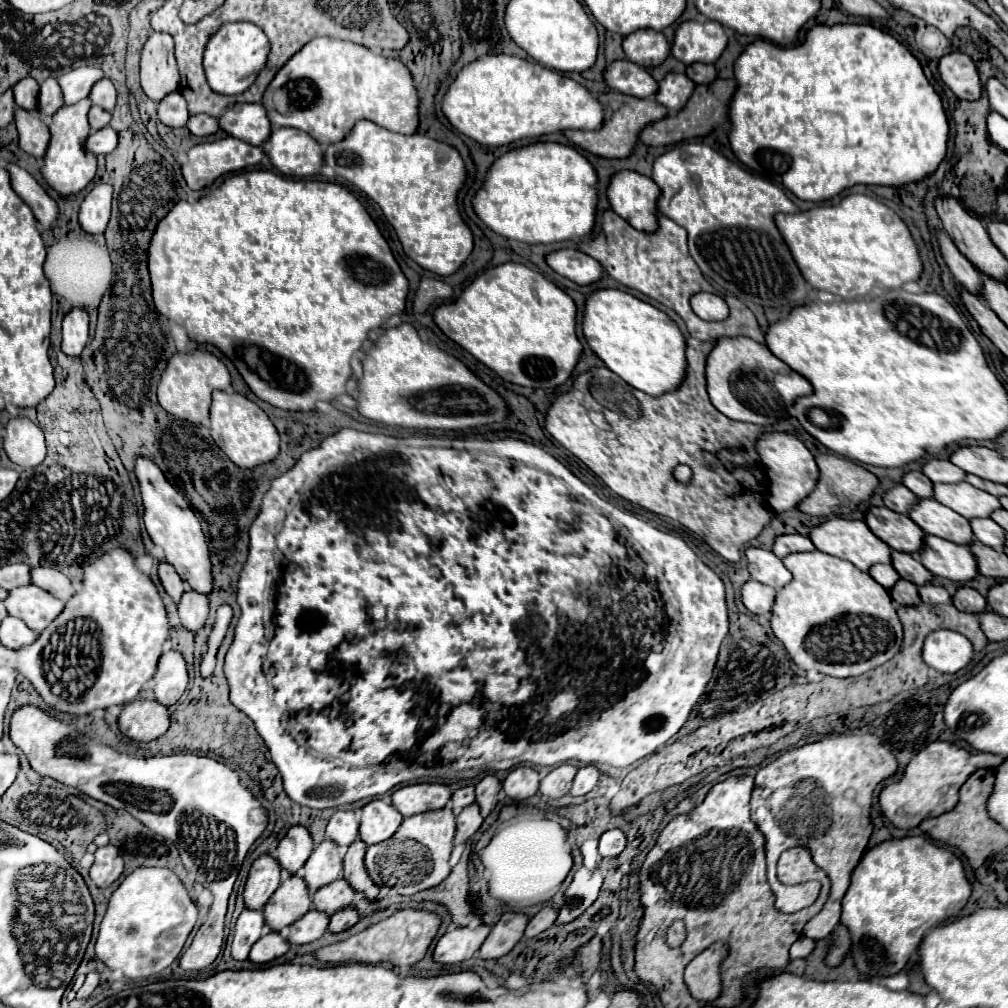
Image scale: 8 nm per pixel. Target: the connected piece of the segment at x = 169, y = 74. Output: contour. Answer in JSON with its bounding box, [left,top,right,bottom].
[140,33,180,101]

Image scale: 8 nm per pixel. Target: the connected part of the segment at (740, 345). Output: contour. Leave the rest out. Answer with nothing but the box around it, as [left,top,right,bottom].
[708,337,814,425]

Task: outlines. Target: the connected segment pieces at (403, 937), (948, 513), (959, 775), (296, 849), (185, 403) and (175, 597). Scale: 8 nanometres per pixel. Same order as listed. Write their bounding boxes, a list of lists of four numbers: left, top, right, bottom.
[[316,909,440,967],[910,499,974,545],[880,741,1004,829],[276,825,314,875],[158,349,230,425],[158,563,186,605]]

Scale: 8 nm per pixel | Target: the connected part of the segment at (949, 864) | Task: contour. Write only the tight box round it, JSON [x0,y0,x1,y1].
[840,837,972,983]

